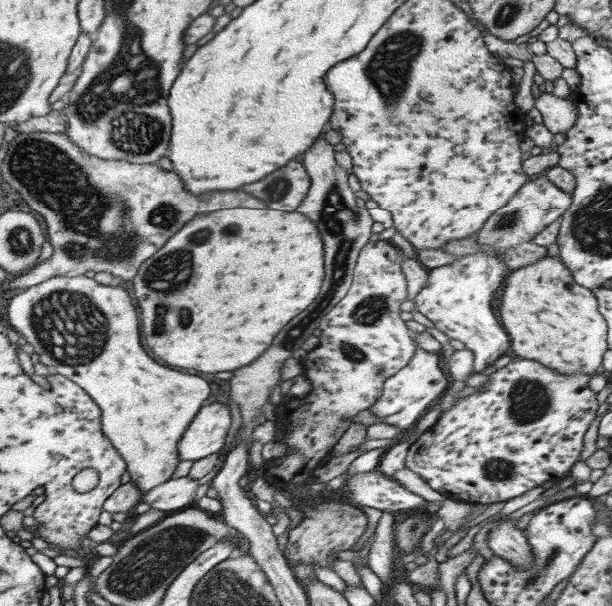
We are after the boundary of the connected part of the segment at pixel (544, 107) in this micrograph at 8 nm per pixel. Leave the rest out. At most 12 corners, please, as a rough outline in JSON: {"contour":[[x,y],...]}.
{"contour":[[548,92],[534,100],[551,133],[567,133],[578,114],[573,100]]}

